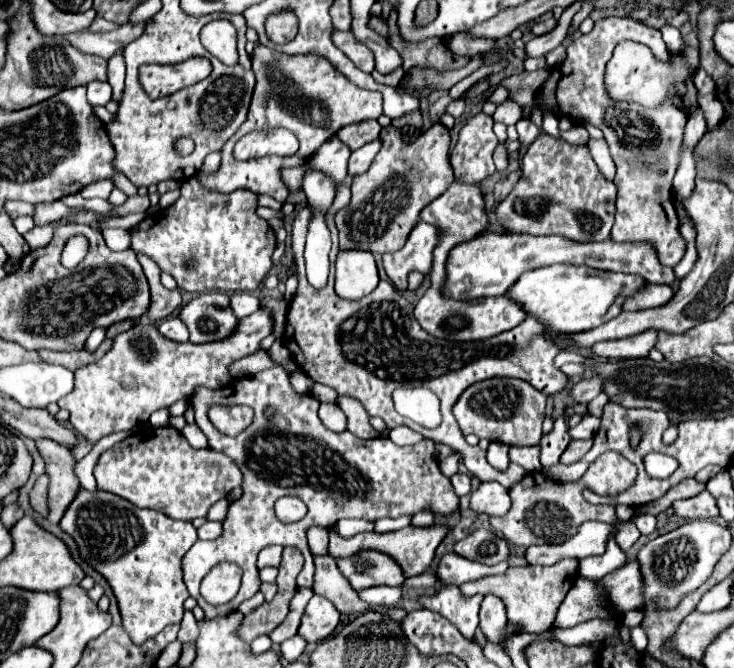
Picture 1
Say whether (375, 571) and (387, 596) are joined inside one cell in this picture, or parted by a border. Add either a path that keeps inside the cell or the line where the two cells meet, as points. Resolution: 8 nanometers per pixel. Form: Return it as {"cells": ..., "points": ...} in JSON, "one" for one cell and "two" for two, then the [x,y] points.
{"cells":"two","points":[[357,591],[361,591],[365,588],[372,588],[373,586],[385,585],[392,587],[401,587]]}

